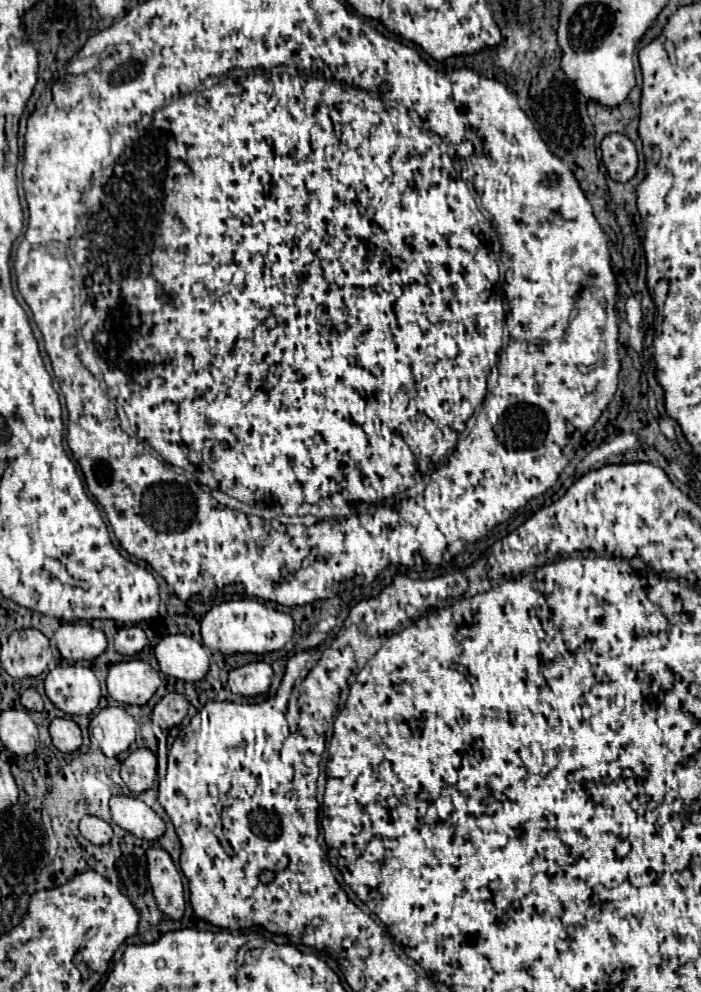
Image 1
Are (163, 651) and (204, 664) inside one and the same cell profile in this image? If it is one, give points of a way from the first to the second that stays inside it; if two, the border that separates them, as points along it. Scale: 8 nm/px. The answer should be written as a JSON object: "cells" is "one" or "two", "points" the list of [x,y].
{"cells":"one","points":[[184,656]]}

